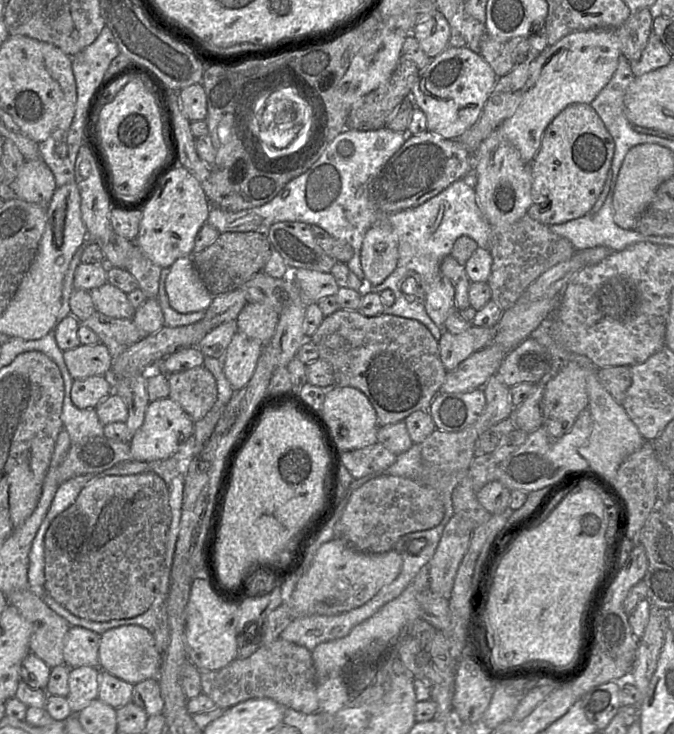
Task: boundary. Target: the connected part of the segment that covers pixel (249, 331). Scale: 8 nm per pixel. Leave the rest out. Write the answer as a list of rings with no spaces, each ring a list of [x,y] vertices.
[[[246,304],[236,319],[237,331],[262,344],[267,343],[275,333],[279,316],[268,305]]]

